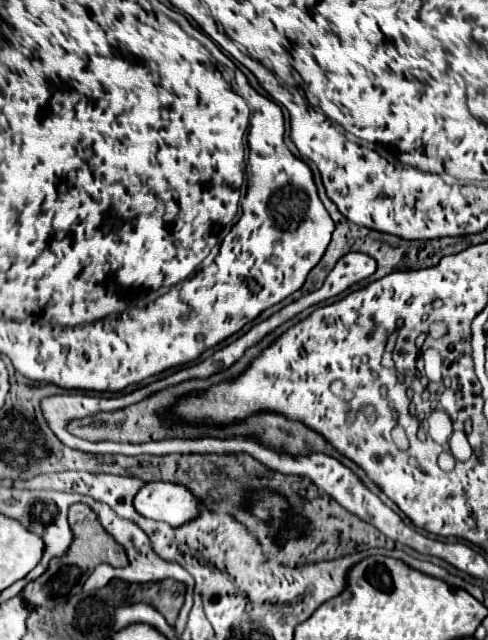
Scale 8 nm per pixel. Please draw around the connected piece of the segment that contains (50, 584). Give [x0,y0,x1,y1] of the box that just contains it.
[22,503,128,609]

